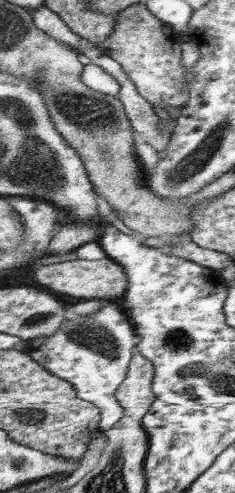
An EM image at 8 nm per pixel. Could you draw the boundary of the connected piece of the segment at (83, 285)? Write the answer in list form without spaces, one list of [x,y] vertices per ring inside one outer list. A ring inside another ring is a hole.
[[[109,257],[97,260],[75,258],[70,261],[48,264],[40,266],[36,273],[31,273],[31,275],[37,283],[73,299],[110,300],[114,297],[123,297],[126,288],[124,269]]]

